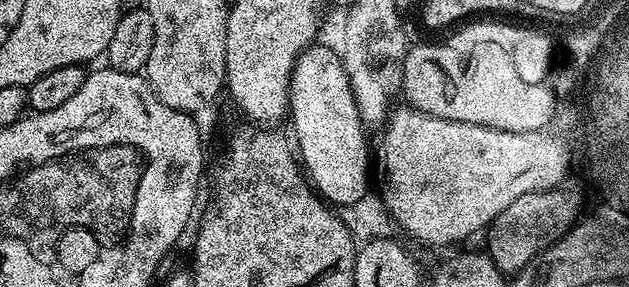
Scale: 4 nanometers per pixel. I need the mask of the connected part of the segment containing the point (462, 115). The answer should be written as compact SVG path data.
M448 42L442 44L420 44L409 47L404 54L404 70L402 73L402 96L407 103L431 116L443 120L464 122L466 124L481 124L494 130L507 132L539 132L548 127L553 118L553 112L558 107L558 99L548 89L547 83L538 85L522 84L512 72L504 52L498 47L478 46L468 42L464 49L454 49Z

